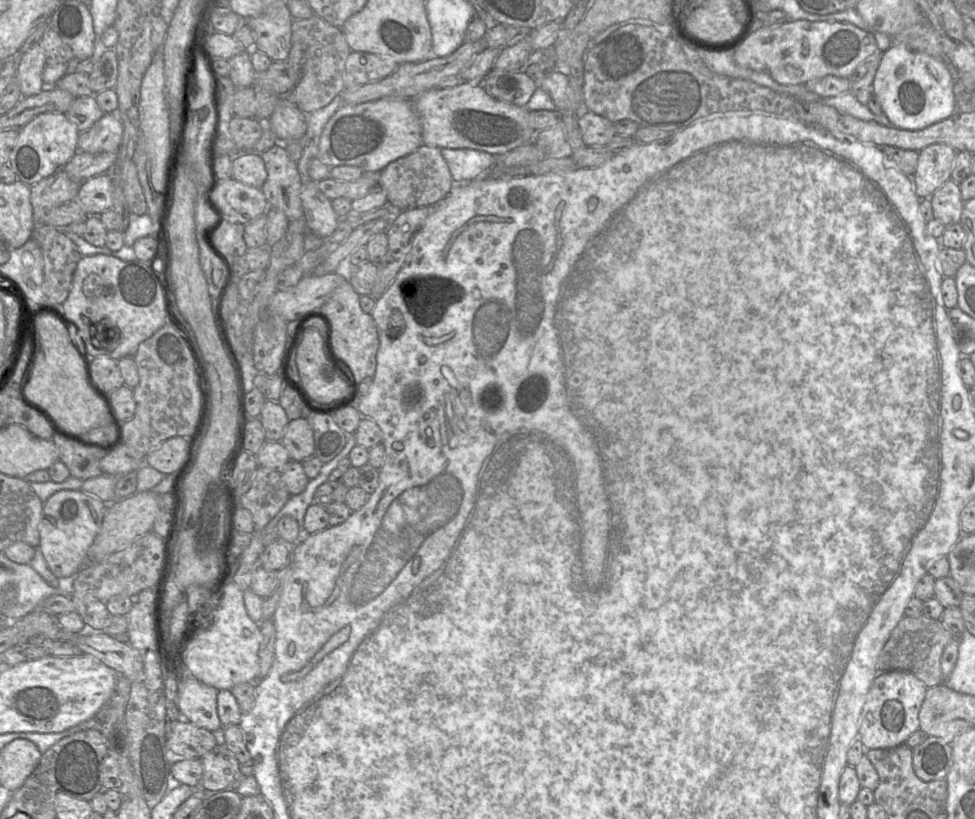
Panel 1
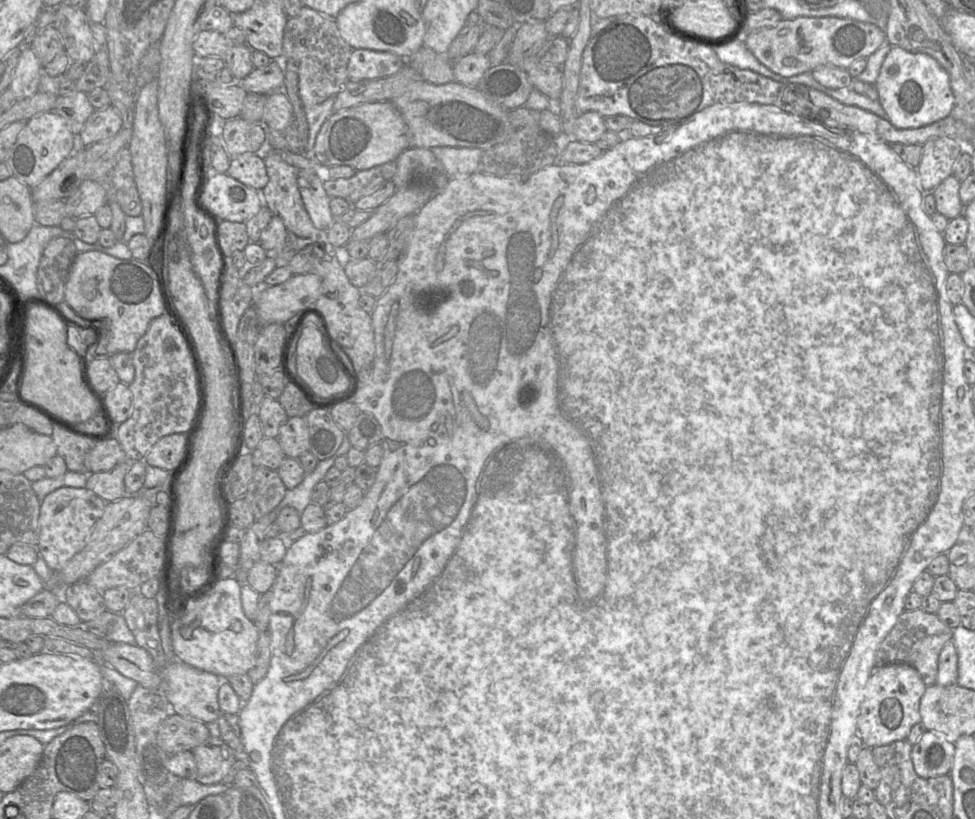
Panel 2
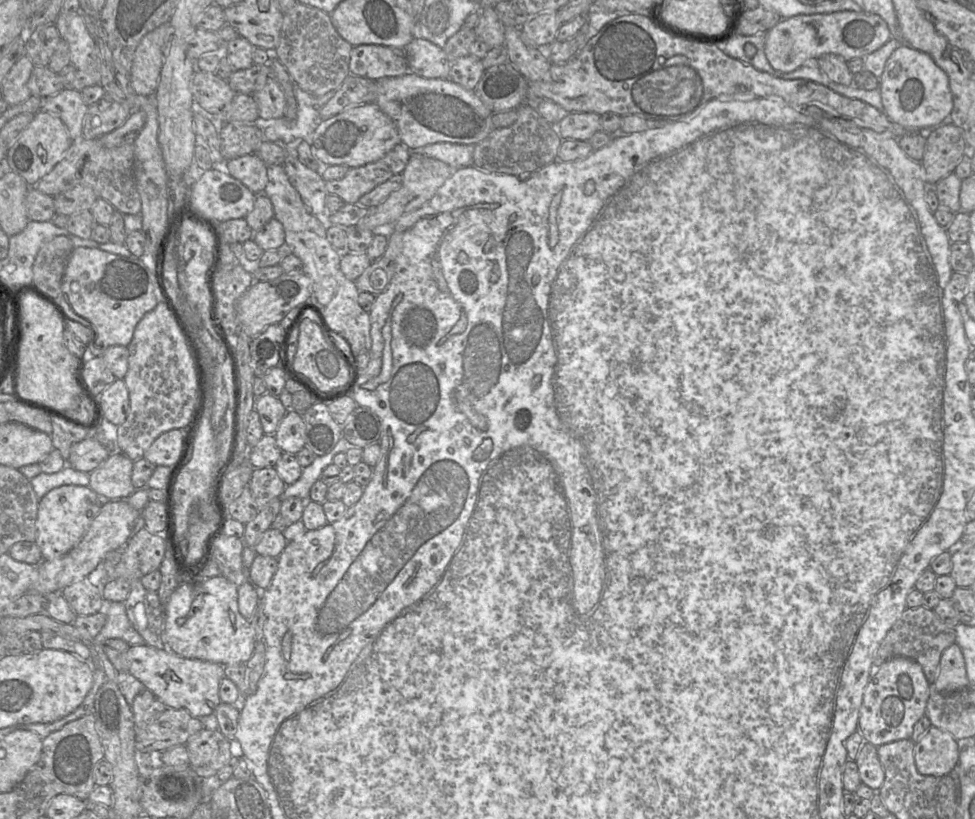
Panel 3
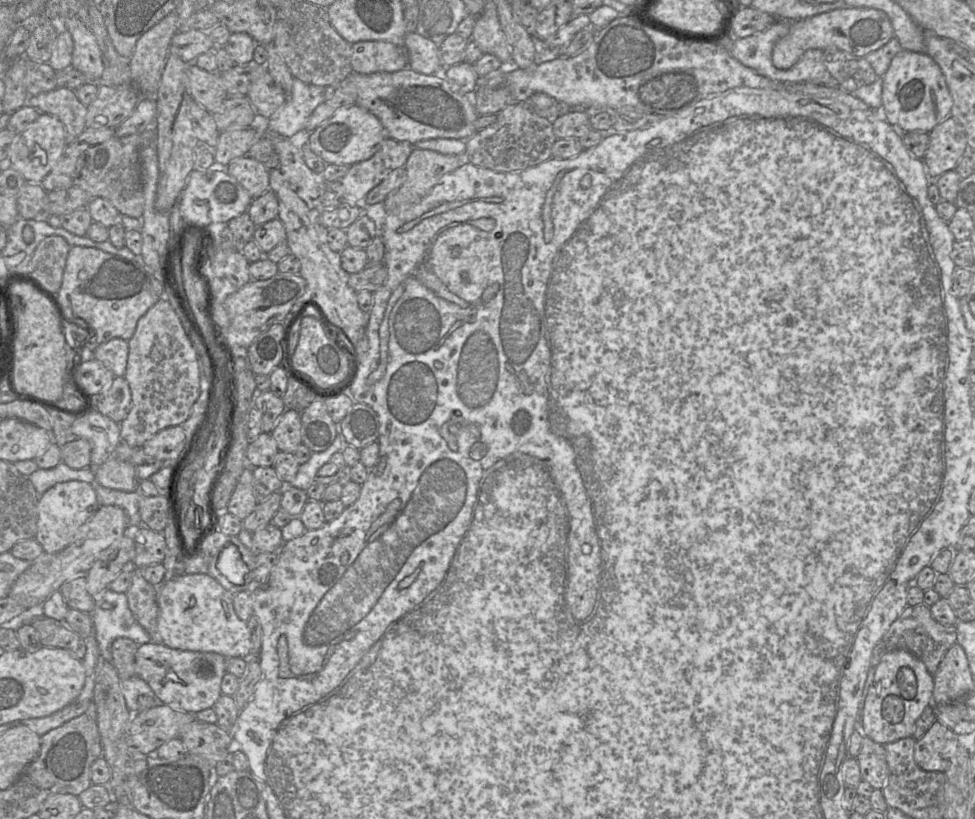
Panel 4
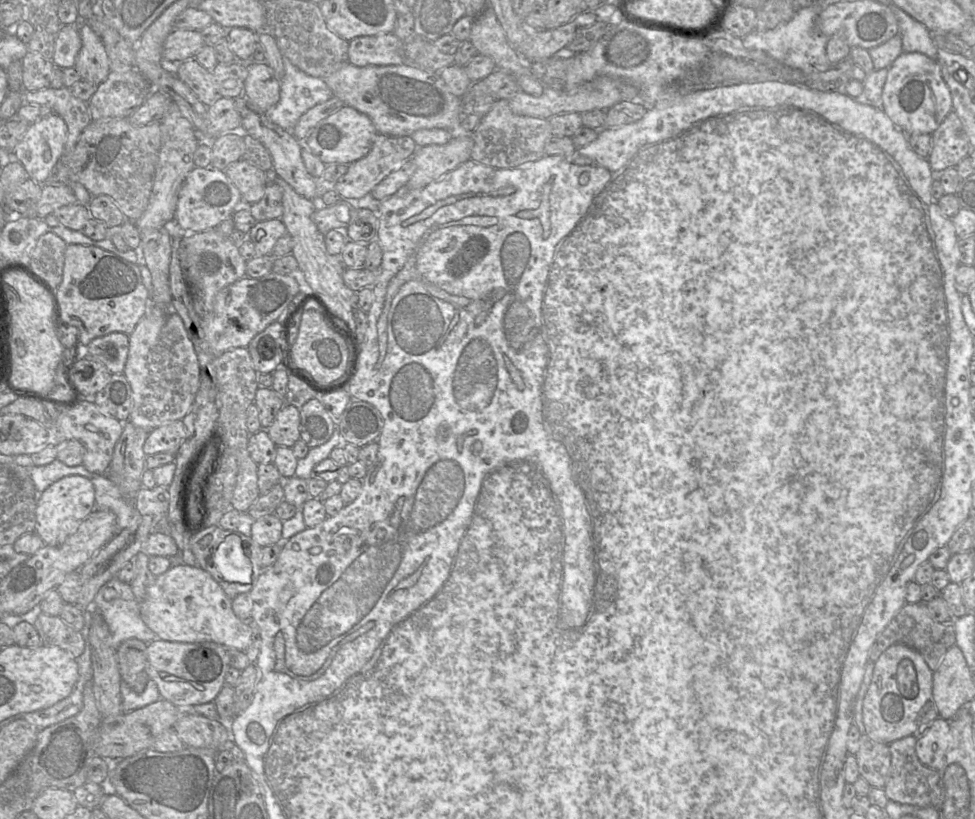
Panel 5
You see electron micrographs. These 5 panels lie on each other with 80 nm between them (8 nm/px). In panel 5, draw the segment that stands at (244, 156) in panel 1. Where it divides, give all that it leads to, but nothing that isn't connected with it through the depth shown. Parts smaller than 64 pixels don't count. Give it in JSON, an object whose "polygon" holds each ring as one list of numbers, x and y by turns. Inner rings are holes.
{"polygon":[[240,159,228,165,224,172,240,191,244,204,255,203,264,195,267,176,254,164]]}

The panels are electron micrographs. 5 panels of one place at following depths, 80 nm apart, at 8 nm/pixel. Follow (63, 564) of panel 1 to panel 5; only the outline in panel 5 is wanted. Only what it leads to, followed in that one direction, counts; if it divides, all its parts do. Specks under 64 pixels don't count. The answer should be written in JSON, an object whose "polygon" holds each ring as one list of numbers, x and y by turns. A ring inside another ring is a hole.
{"polygon":[[80,475,65,476,38,494,35,532,45,545,59,546,77,531,93,510,95,510,95,489,91,480]]}

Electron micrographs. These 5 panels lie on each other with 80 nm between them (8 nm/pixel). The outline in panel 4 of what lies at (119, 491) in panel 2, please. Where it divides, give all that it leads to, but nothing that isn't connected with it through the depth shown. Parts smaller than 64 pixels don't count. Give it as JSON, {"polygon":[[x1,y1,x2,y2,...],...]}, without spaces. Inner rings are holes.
{"polygon":[[110,457,94,468,94,480,106,488,132,492,139,490,133,462]]}

